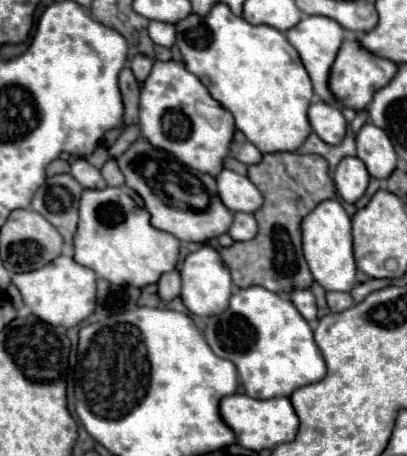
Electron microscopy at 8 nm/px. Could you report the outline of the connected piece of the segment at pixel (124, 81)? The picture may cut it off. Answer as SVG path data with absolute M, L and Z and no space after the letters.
M125 67L119 73L119 89L123 95L125 105L125 125L139 121L139 81L135 81L135 75L129 67Z

